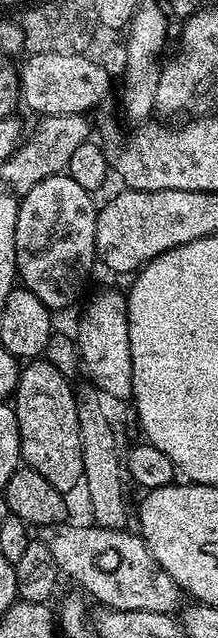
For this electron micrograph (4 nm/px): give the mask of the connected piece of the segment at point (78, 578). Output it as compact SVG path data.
M58 521L56 524L40 527L39 539L47 546L55 559L60 573L69 577L90 599L101 602L102 607L110 610L130 610L131 612L159 612L160 614L173 614L180 611L183 606L183 592L167 572L151 556L147 544L141 539L140 533L129 534L128 529L108 530L96 524L89 526L72 526L72 521Z

